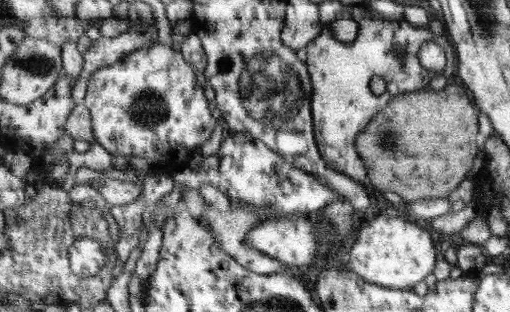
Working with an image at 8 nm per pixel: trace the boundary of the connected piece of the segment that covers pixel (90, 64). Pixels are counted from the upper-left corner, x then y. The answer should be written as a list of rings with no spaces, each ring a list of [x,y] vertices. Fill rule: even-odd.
[[[138,24],[128,27],[127,31],[120,36],[114,38],[100,36],[93,41],[83,54],[84,70],[82,70],[82,76],[72,88],[74,103],[79,104],[84,101],[87,83],[94,74],[94,70],[110,66],[138,49],[149,47],[158,42],[159,38],[160,34],[157,25]]]

